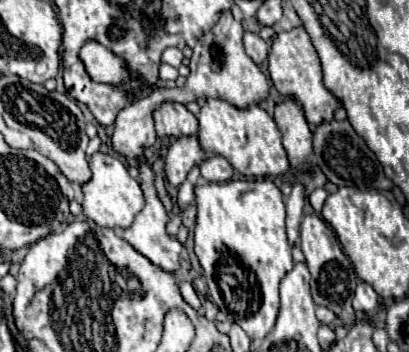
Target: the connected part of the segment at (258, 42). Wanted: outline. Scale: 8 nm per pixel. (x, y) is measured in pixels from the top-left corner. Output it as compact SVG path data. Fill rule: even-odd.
M245 32L245 52L249 54L249 58L255 62L255 64L263 64L267 60L267 52L269 52L269 46L267 42L257 36L257 34L251 34L251 32Z

